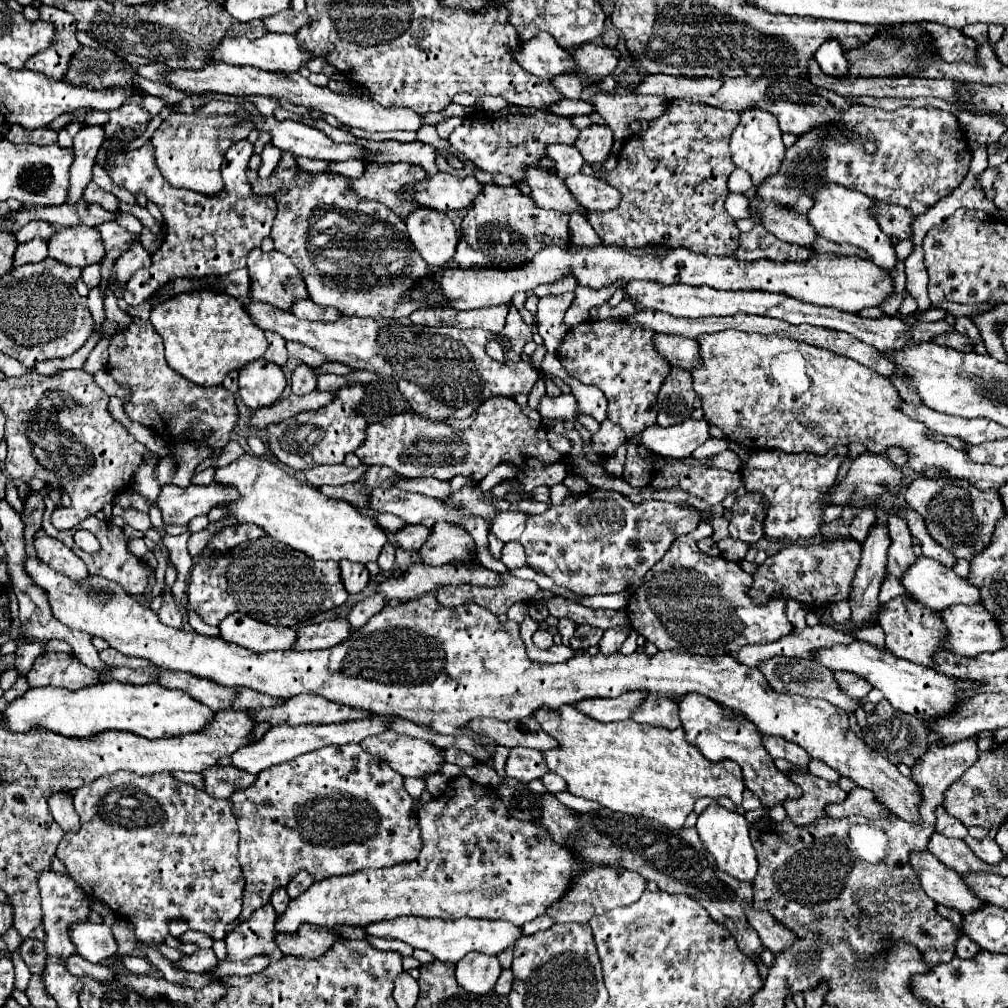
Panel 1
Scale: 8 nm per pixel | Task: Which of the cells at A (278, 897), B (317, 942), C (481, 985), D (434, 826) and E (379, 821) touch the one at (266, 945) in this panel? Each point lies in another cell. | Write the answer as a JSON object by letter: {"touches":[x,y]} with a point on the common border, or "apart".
{"A":{"touches":[273,908]},"B":{"touches":[276,945]},"C":"apart","D":{"touches":[274,923]},"E":{"touches":[253,912]}}

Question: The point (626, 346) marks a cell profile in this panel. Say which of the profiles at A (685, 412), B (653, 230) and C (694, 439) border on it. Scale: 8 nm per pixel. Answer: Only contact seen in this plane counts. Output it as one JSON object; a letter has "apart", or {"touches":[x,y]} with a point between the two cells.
{"A":{"touches":[658,393]},"B":"apart","C":{"touches":[648,426]}}

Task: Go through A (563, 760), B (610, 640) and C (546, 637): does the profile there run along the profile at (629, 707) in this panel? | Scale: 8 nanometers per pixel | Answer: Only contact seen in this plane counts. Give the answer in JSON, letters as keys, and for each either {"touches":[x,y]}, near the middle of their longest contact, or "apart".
{"A":{"touches":[595,718]},"B":"apart","C":"apart"}

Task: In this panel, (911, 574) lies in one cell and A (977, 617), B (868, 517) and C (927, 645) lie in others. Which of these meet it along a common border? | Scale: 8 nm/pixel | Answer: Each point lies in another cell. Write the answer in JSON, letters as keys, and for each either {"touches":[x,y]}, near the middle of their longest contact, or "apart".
{"A":{"touches":[959,603]},"B":"apart","C":{"touches":[922,603]}}

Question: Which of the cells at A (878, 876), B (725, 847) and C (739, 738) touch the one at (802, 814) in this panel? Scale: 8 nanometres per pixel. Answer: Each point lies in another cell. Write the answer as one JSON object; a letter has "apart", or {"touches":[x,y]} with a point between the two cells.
{"A":{"touches":[803,826]},"B":"apart","C":{"touches":[797,785]}}

